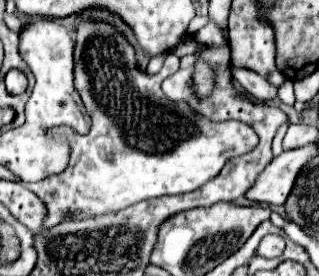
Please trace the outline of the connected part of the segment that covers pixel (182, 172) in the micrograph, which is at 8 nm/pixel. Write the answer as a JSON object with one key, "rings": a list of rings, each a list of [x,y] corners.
{"rings":[[[82,21],[76,29],[76,89],[80,91],[82,101],[86,103],[86,111],[92,117],[92,129],[88,135],[79,135],[68,126],[59,126],[46,131],[49,137],[65,137],[69,139],[70,159],[68,167],[58,173],[42,179],[40,183],[28,183],[28,187],[46,203],[48,217],[44,227],[52,227],[62,221],[66,211],[76,217],[100,215],[108,211],[120,211],[144,199],[160,197],[160,195],[176,195],[194,191],[208,181],[212,181],[226,159],[240,157],[256,147],[259,138],[252,127],[242,121],[224,121],[210,123],[204,121],[202,115],[192,111],[186,103],[174,103],[164,97],[160,85],[162,79],[178,71],[178,57],[166,57],[164,67],[156,75],[140,73],[134,67],[134,49],[124,41],[124,37],[110,25],[104,23],[88,23]]]}

